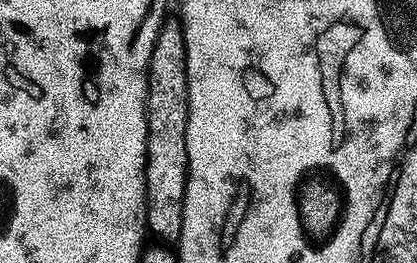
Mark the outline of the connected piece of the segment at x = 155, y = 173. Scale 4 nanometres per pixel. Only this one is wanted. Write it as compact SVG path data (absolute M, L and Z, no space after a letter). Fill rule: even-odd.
M179 20L164 21L157 44L153 48L151 57L151 80L147 88L147 229L152 239L163 244L178 243L181 228L185 228L185 192L187 191L187 177L189 176L189 68L187 67L187 49L185 48L185 32L183 23Z

